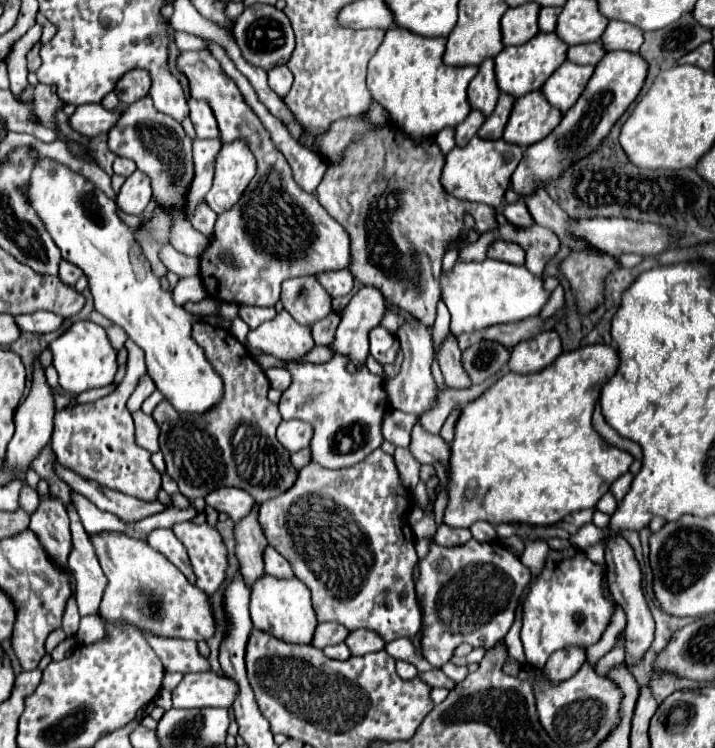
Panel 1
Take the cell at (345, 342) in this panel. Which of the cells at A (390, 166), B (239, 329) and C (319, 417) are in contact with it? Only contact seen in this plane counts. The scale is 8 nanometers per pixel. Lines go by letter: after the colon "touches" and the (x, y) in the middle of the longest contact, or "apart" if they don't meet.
A: touches (377, 289)
B: apart
C: touches (348, 363)

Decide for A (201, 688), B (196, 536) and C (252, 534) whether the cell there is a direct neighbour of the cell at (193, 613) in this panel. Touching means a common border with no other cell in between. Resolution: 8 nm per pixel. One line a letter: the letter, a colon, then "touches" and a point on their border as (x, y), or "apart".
A: apart
B: touches (201, 589)
C: apart

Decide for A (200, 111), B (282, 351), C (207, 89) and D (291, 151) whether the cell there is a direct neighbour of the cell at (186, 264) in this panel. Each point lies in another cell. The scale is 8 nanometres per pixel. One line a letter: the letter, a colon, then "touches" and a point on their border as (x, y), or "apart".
A: apart
B: apart
C: touches (198, 265)
D: apart

